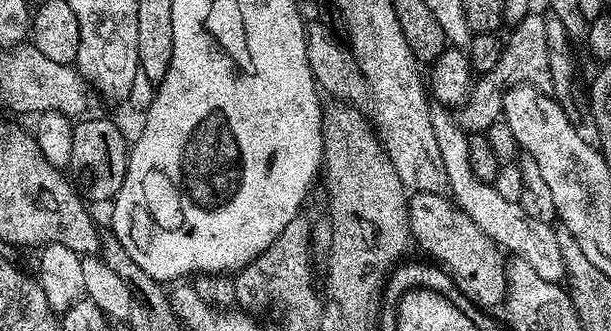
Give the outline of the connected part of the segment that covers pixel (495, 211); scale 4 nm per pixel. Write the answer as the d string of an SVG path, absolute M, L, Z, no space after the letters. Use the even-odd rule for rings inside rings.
M433 105L430 110L430 124L434 124L434 137L438 140L438 148L442 152L442 165L446 168L446 178L450 189L450 197L490 240L494 240L501 250L509 255L526 260L542 280L563 283L566 278L562 248L558 248L555 229L542 220L534 220L534 216L526 216L519 202L511 202L497 192L493 184L483 183L474 174L470 166L470 148L468 134L461 128L455 117L448 115L443 105Z

